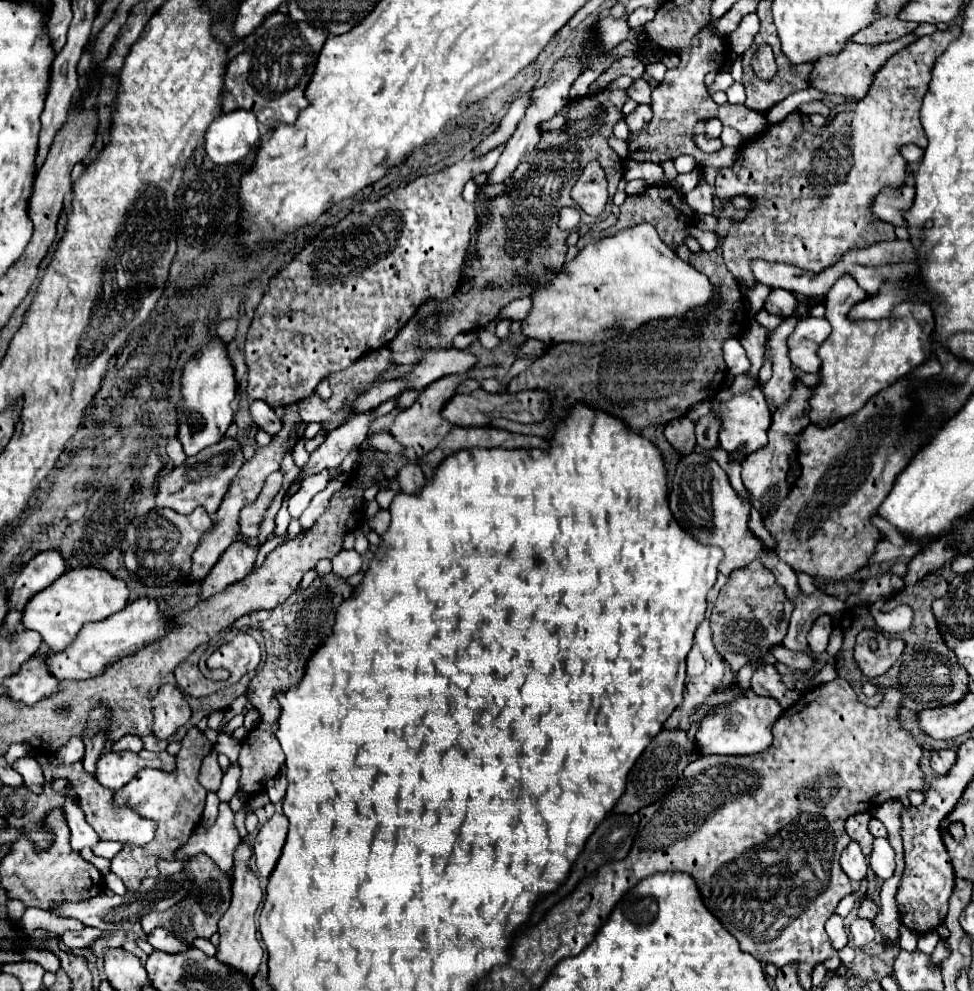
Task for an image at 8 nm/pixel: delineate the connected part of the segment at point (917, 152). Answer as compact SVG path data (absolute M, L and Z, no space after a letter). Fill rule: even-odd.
M903 145L903 147L899 147L899 153L901 153L901 157L903 157L907 163L919 161L919 159L923 157L923 149L919 149L917 145Z

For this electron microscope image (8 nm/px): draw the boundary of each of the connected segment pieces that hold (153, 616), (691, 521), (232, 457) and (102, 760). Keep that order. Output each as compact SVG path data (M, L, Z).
M141 597L133 603L129 603L125 609L113 613L109 619L87 623L75 641L59 653L49 653L45 659L49 673L59 681L77 681L77 679L89 679L105 671L107 665L113 661L131 655L139 651L149 641L167 635L171 629L171 619L163 617L163 611L157 607L157 601L151 597Z
M691 453L687 457L681 457L677 465L677 473L671 483L669 505L671 505L675 519L679 521L681 527L685 527L685 531L689 531L695 539L699 539L705 545L717 545L719 549L723 549L725 557L719 567L723 575L729 575L731 571L745 567L749 561L763 561L775 573L775 577L781 579L781 587L785 589L787 599L795 601L799 593L795 571L787 563L783 563L773 551L765 551L759 539L753 537L753 533L747 527L749 511L751 511L751 497L741 497L731 487L727 473L717 465L715 459L703 453Z
M223 437L213 447L199 451L195 457L187 457L183 465L175 467L171 473L161 477L157 487L155 509L173 509L175 513L191 513L195 507L205 507L211 515L217 513L225 491L229 489L231 479L243 465L241 443L233 437Z
M109 751L99 757L93 777L103 787L117 791L117 789L125 787L133 779L133 775L145 767L171 773L171 771L175 771L175 763L177 763L177 757L169 755L167 751L161 751L161 753L147 753L147 751L115 753L115 751Z

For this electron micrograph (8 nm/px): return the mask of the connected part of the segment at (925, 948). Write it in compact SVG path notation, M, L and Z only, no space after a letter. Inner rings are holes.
M931 931L931 933L927 933L927 935L921 935L921 937L919 937L919 943L917 943L917 949L919 949L919 951L923 951L925 955L931 955L937 943L939 943L939 937L937 937L937 931Z

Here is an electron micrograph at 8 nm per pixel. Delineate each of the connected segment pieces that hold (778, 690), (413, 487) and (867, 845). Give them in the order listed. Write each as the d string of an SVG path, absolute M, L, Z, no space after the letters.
M765 665L765 667L755 671L755 675L751 679L751 689L757 695L777 699L783 709L789 709L801 697L799 691L789 691L783 685L783 681L781 681L781 677L779 677L779 673L777 673L777 669L773 665Z
M407 463L399 469L397 481L401 485L401 491L415 493L425 485L425 475L423 475L421 467L417 467L417 463Z
M855 813L845 821L845 833L851 837L851 841L857 841L863 849L865 855L871 853L871 843L873 843L873 835L867 829L871 815L869 813Z

